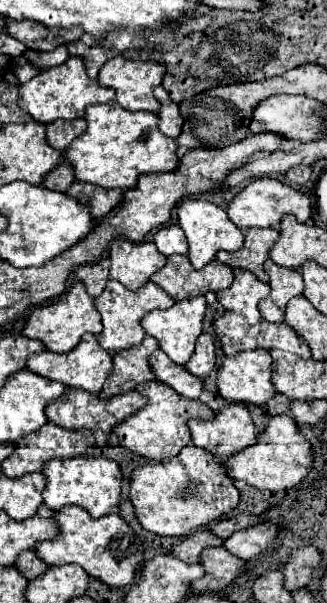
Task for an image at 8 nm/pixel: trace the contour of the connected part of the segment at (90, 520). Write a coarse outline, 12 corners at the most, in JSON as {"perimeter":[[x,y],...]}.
{"perimeter":[[55,513],[59,537],[37,543],[47,565],[81,565],[129,587],[143,543],[119,513]]}

